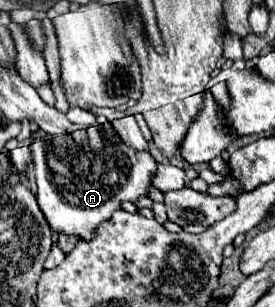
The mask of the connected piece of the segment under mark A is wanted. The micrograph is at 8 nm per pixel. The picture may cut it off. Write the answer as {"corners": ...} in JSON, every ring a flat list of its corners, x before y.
{"corners":[[110,123,38,139,30,145,30,151,38,183,38,207,50,229,80,241,90,241,100,223,120,209,122,201,136,203,140,197,146,197,152,173,156,171,154,157,148,151,126,147]]}

